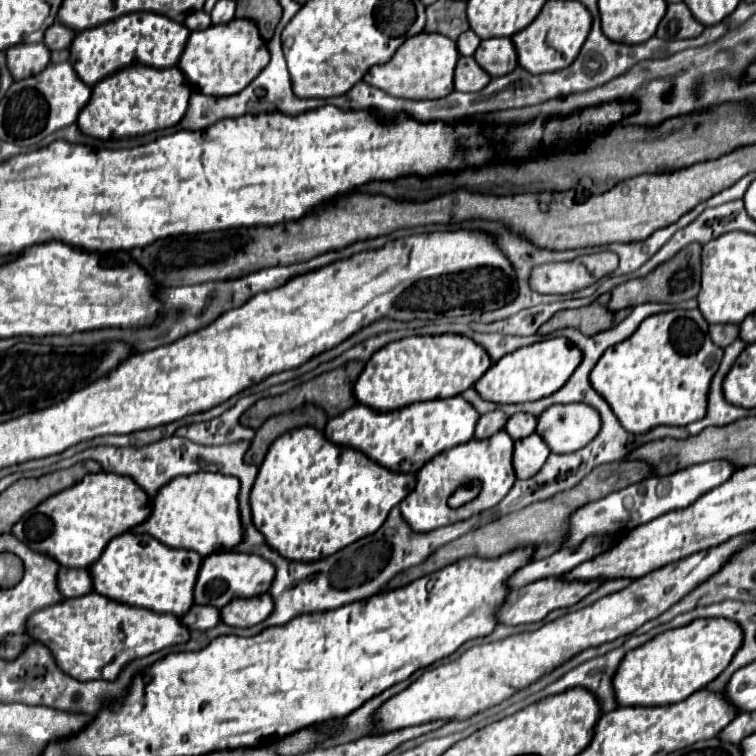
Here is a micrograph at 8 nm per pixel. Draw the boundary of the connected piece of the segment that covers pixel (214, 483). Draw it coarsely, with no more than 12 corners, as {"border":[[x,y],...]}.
{"border":[[175,477],[131,531],[207,557],[243,539],[239,479]]}

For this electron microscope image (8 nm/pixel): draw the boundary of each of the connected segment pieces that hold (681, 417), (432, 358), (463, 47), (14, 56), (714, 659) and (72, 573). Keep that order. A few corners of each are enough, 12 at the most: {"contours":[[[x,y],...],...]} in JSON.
{"contours":[[[699,309],[647,317],[591,387],[625,431],[707,411],[723,349]],[[463,335],[381,347],[357,403],[393,411],[455,397],[491,367]],[[473,31],[457,39],[457,51],[469,57],[479,47],[479,39]],[[19,43],[5,51],[13,79],[43,71],[51,53],[43,43]],[[695,619],[631,649],[617,705],[671,705],[713,681],[743,631]],[[59,569],[57,589],[63,597],[93,591],[87,569]]]}

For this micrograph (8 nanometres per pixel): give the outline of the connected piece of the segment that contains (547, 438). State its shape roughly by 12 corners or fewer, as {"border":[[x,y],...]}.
{"border":[[585,403],[551,405],[535,431],[553,453],[577,451],[601,427]]}

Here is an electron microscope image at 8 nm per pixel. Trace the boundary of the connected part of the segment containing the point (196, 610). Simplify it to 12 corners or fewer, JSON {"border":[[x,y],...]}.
{"border":[[193,605],[181,623],[207,631],[219,623],[219,609]]}

